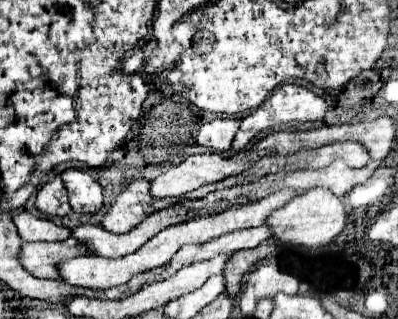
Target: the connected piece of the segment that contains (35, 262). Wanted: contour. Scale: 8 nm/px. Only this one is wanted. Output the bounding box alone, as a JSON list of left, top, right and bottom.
[18,238,88,278]

